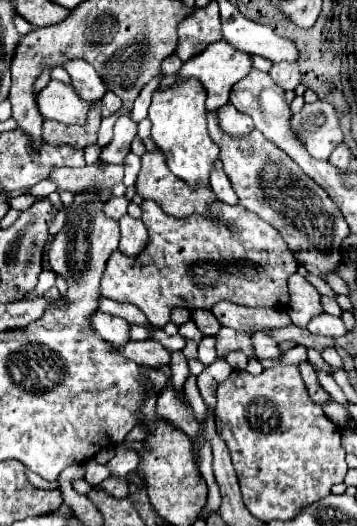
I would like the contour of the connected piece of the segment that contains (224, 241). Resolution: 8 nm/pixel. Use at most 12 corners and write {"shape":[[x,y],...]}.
{"shape":[[240,205],[176,219],[140,207],[104,297],[154,327],[176,307],[288,305],[298,261]]}

